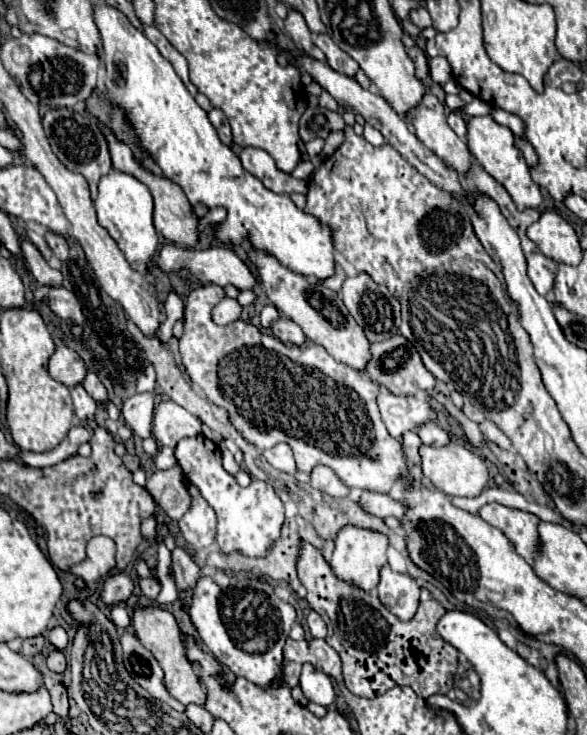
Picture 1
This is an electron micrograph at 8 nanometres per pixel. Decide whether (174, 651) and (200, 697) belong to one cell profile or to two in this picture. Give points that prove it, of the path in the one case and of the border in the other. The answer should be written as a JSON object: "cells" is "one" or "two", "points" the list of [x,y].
{"cells":"one","points":[[186,673]]}

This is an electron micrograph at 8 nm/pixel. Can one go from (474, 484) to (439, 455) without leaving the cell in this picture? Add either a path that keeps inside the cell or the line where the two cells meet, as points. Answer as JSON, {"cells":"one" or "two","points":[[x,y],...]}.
{"cells":"one","points":[[458,473]]}

